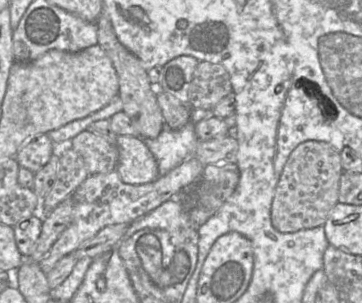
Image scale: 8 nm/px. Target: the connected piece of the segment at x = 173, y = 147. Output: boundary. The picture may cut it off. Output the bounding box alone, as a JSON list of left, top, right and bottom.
[144,109,213,176]

